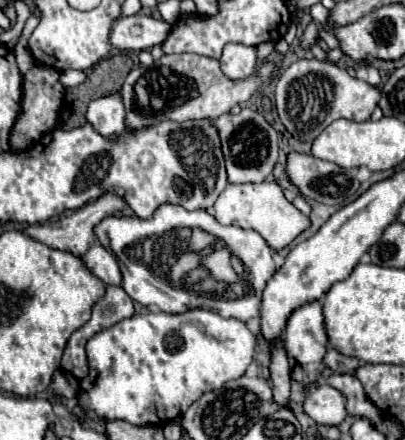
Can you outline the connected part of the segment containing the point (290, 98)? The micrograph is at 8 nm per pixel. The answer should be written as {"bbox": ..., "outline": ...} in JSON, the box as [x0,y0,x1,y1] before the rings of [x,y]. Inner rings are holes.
{"bbox":[276,59,380,141],"outline":[[[298,59],[292,63],[276,83],[276,109],[284,127],[300,141],[314,141],[318,133],[336,119],[366,121],[376,109],[380,87],[374,87],[358,77],[350,77],[346,69],[334,63],[320,63],[316,59]]]}

